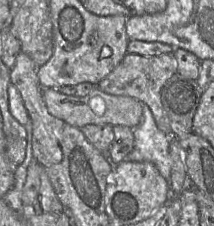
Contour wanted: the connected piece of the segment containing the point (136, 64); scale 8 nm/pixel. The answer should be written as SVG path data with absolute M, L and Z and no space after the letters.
M127 53L116 68L97 84L103 92L111 95L129 96L146 104L154 117L156 126L166 135L173 136L170 121L161 101L161 90L169 78L177 73L177 61L172 54L141 56Z

